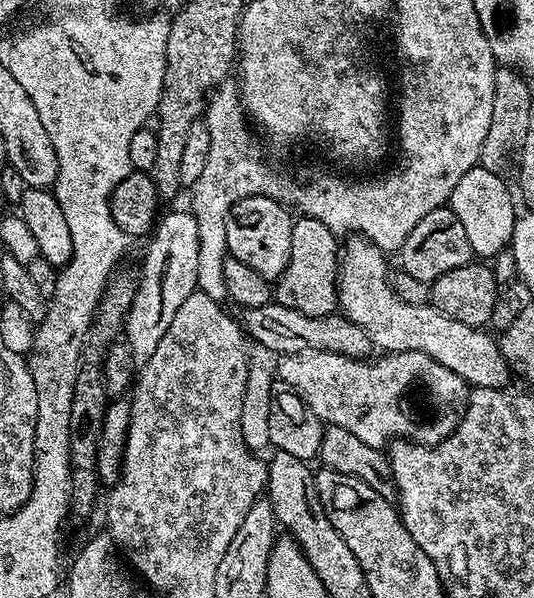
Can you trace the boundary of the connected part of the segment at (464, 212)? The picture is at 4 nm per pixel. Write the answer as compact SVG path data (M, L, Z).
M481 165L474 166L461 176L461 180L457 180L457 188L453 188L451 193L449 208L465 228L472 255L483 260L494 259L495 255L504 253L511 245L517 209L511 199L511 190L503 179L502 173L494 174Z

